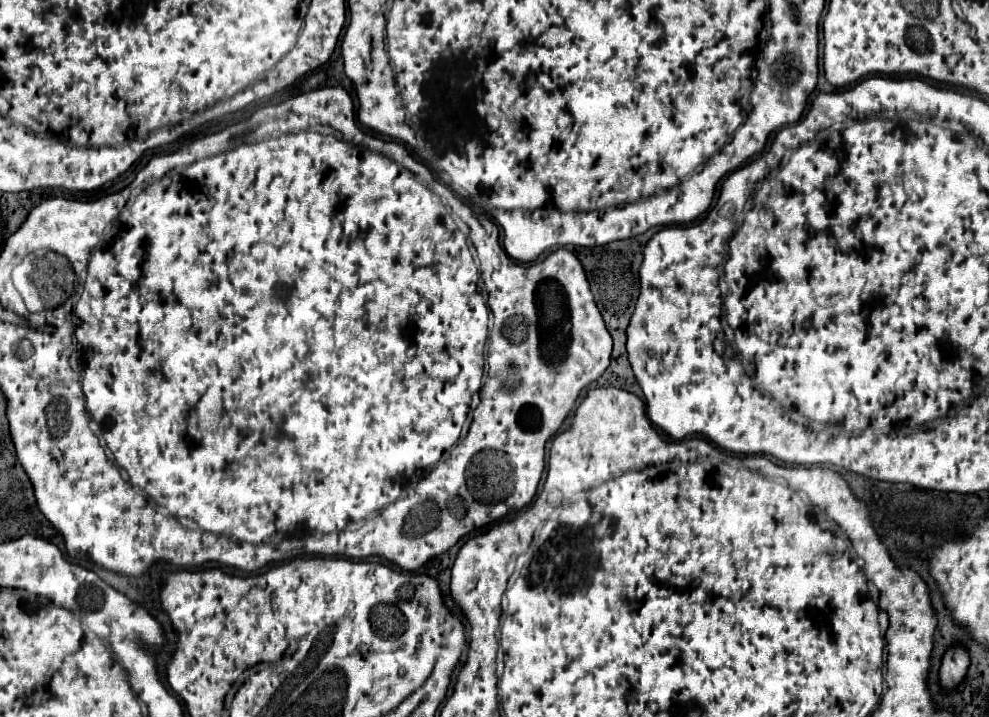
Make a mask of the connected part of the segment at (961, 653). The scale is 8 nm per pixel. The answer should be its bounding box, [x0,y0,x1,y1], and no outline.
[939,648,969,690]

